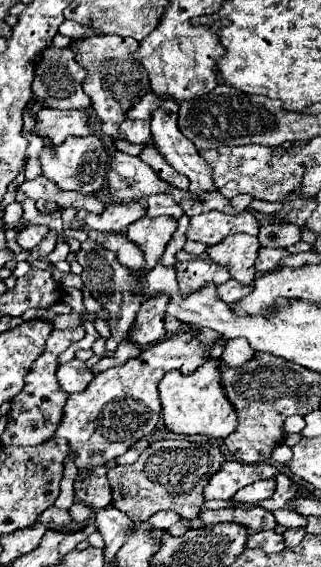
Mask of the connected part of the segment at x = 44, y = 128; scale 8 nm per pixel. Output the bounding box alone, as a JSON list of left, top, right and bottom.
[33,109,91,145]

